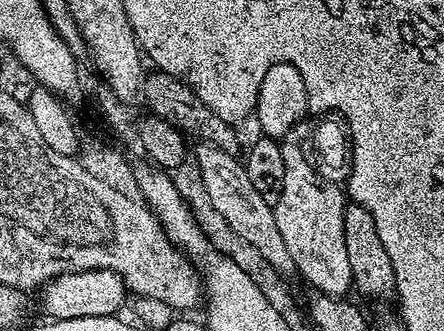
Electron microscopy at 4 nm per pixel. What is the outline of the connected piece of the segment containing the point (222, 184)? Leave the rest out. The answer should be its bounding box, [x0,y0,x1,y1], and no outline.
[193,143,297,278]

